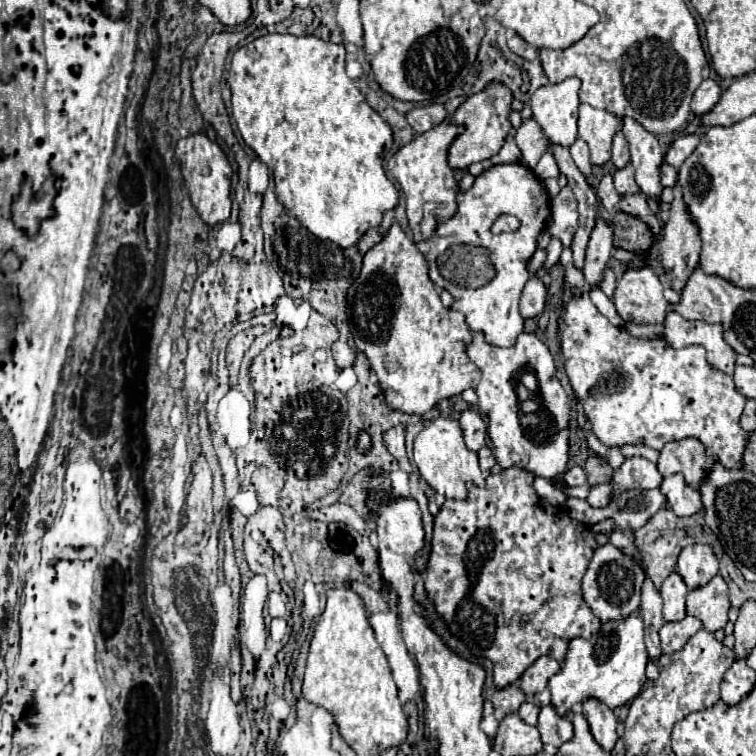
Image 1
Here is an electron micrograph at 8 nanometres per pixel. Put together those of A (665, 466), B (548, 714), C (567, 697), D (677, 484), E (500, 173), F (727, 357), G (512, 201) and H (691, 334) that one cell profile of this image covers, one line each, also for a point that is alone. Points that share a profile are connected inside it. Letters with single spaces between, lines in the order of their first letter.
A
B
C
D
E G
F H

